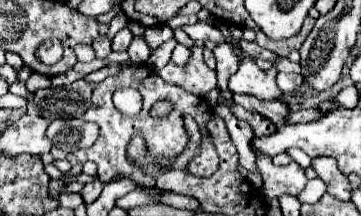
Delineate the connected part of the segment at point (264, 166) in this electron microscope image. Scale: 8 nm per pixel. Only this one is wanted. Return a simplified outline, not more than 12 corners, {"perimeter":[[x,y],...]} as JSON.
{"perimeter":[[255,152],[267,197],[297,197],[307,177],[295,161],[273,165]]}

